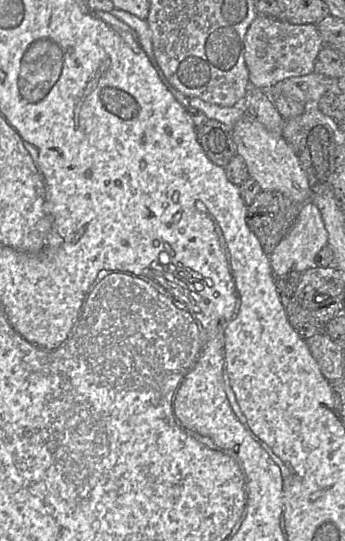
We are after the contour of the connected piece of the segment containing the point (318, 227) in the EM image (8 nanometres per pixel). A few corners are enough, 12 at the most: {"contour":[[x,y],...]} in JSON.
{"contour":[[311,201],[270,255],[284,277],[315,266],[328,244],[318,207]]}

